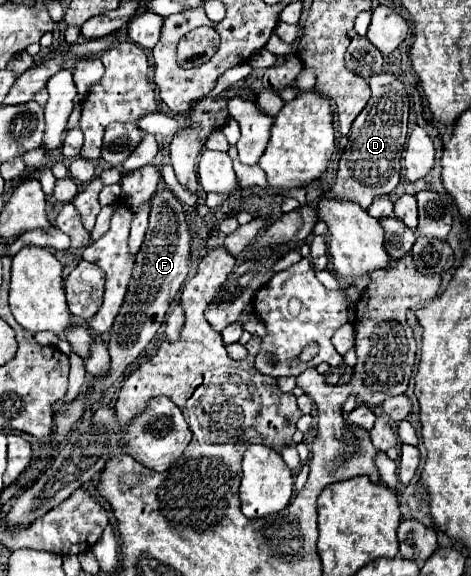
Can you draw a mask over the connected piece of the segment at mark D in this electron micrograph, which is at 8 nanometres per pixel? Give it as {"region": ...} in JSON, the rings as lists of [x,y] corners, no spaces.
{"region":[[[377,73],[369,77],[371,99],[367,107],[357,115],[347,147],[339,161],[339,173],[335,185],[323,195],[335,199],[357,201],[367,209],[375,197],[389,195],[399,183],[399,159],[407,139],[407,117],[409,117],[409,97],[405,85],[389,73]]]}

